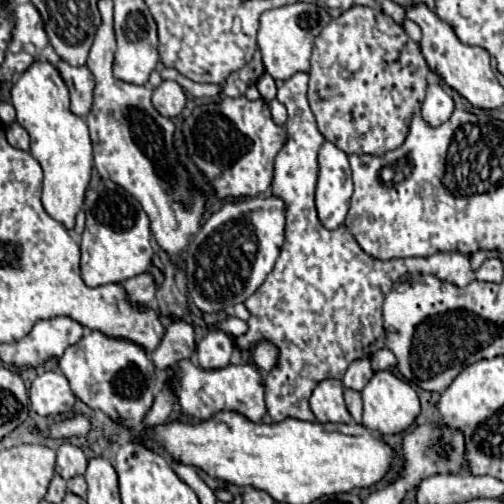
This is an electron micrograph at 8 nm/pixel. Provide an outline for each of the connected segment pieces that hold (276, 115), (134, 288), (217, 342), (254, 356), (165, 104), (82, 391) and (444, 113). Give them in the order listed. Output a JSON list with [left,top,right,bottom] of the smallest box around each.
[[269,99,287,127],[123,273,157,305],[197,331,233,369],[251,343,279,373],[153,81,185,117],[59,331,157,429],[423,83,453,127]]

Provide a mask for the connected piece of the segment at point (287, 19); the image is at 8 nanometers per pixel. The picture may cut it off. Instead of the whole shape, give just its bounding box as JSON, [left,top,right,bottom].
[257,3,331,81]

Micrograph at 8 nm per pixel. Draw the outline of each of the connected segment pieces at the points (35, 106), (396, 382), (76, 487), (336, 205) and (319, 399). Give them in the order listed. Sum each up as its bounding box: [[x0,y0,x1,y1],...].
[[11,61,93,231],[361,371,419,435],[67,477,87,497],[315,143,353,229],[309,379,353,424]]

